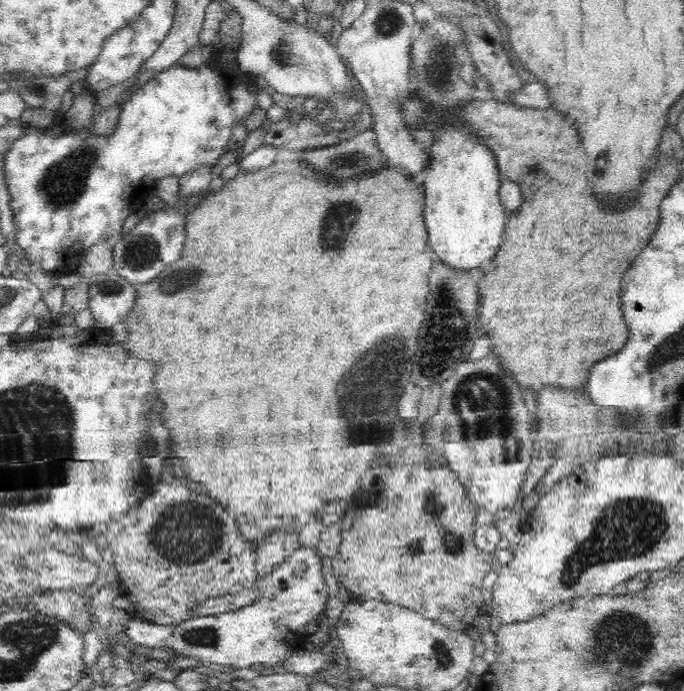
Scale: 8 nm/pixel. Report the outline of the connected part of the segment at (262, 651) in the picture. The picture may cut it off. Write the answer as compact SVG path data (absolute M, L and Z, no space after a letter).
M302 546L268 577L258 578L255 585L261 588L262 600L252 606L217 615L202 615L178 626L164 626L133 617L124 625L124 634L140 646L171 650L194 657L202 664L212 662L239 670L259 663L264 664L267 671L281 670L281 662L291 653L286 643L290 632L302 631L307 622L325 610L328 589L323 569L322 557L316 553L316 548Z

